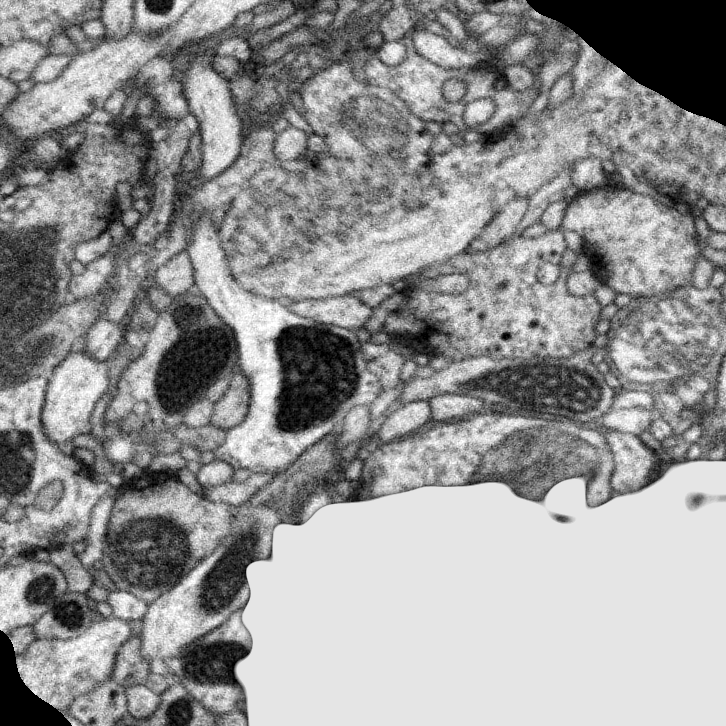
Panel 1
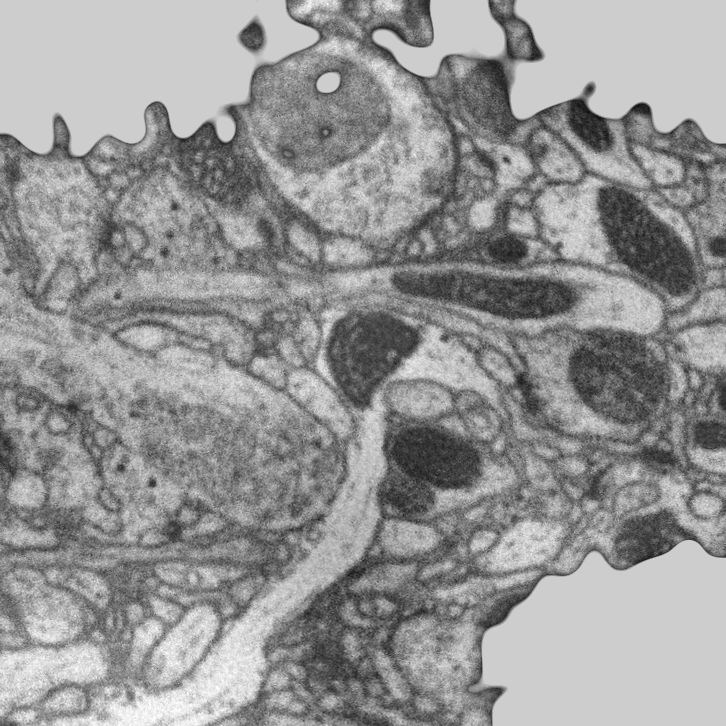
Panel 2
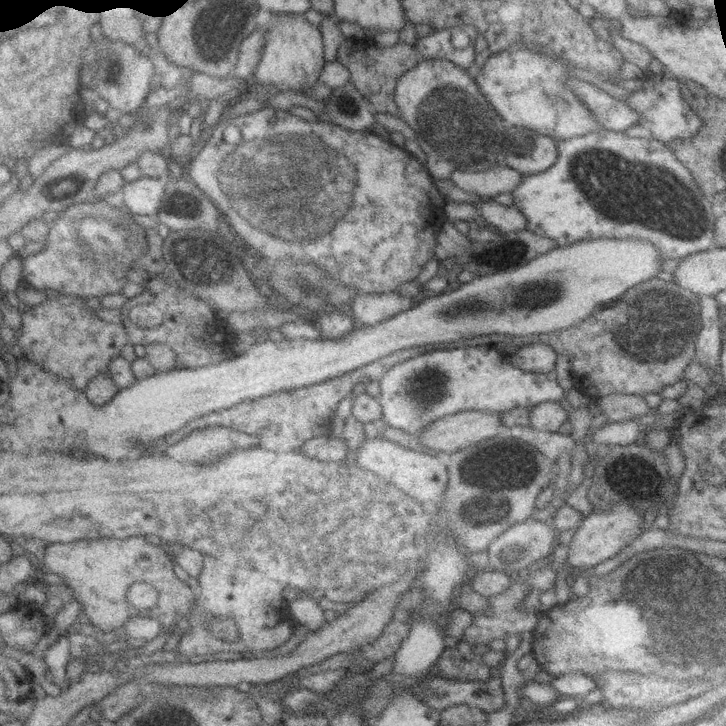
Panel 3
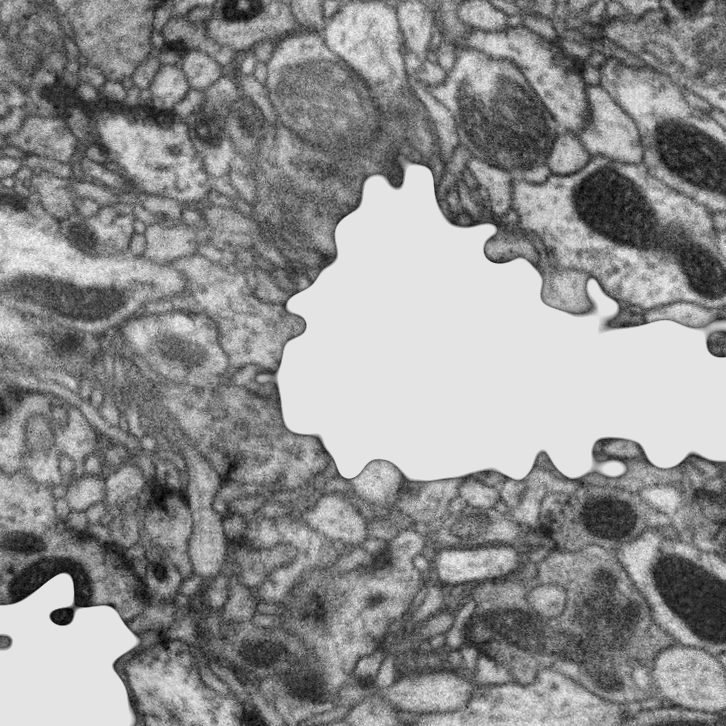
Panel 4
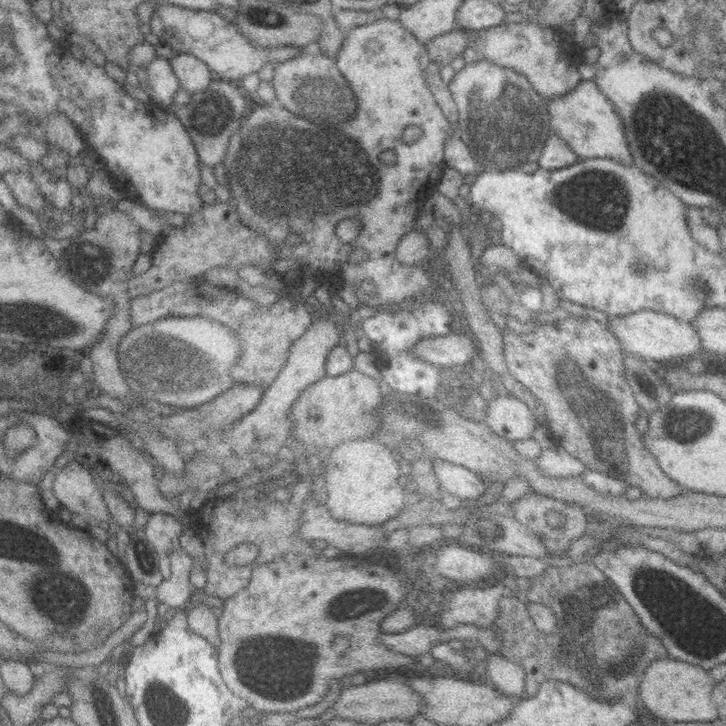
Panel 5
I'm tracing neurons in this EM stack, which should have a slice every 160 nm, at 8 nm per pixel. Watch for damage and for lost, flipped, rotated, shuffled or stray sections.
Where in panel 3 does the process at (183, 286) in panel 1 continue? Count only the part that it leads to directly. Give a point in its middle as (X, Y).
(519, 548)

